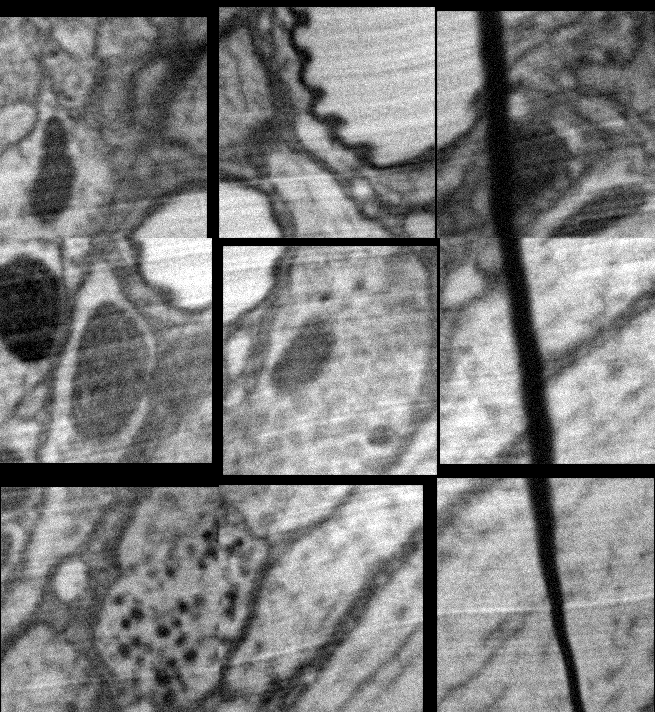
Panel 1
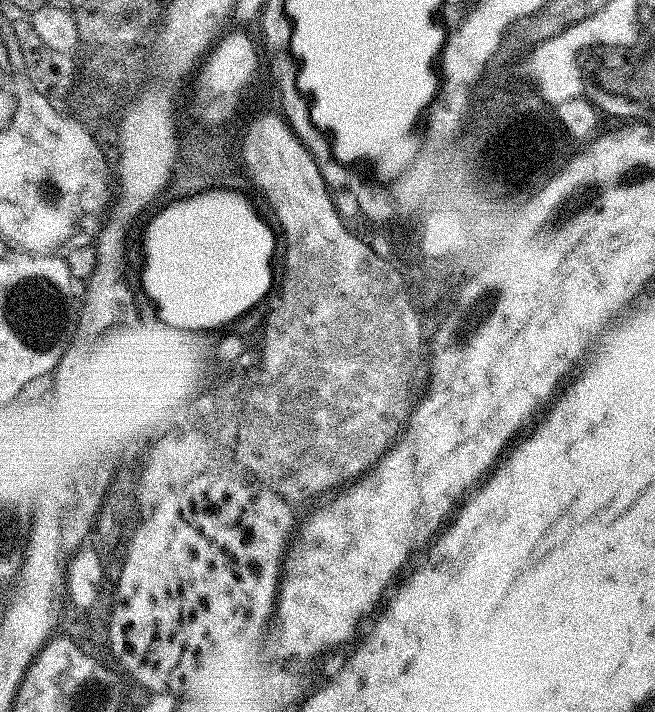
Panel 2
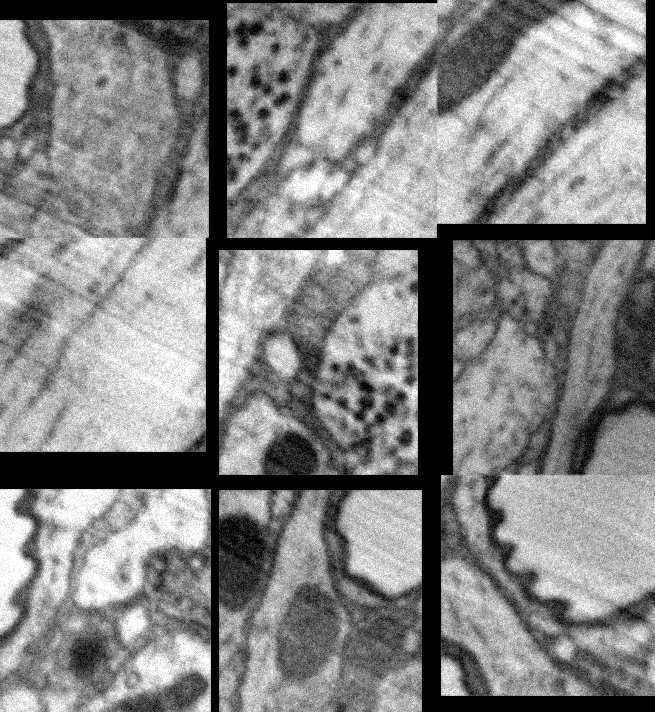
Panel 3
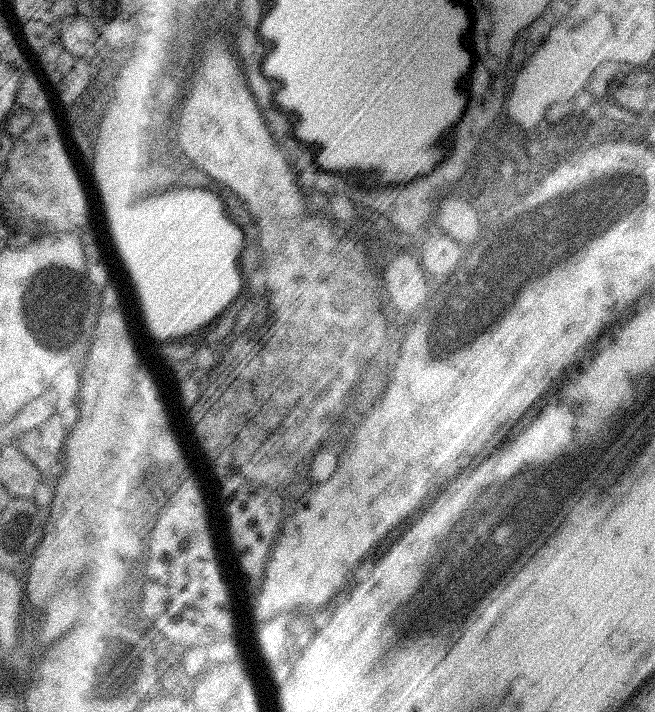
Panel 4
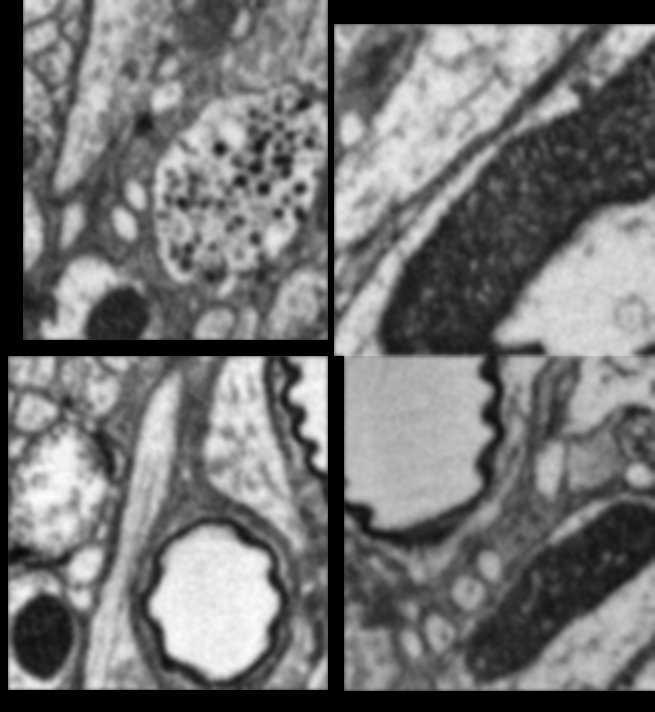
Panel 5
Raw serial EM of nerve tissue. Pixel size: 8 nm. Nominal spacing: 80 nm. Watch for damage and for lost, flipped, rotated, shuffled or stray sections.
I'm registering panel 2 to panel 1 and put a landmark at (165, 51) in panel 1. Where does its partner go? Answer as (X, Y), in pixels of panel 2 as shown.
(156, 35)

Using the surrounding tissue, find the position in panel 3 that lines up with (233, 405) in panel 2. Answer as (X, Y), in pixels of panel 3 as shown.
(18, 206)

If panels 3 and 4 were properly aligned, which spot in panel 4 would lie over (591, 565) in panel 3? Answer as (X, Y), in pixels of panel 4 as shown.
(368, 115)

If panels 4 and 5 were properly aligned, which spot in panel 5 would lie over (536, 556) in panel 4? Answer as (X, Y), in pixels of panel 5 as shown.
(549, 231)

